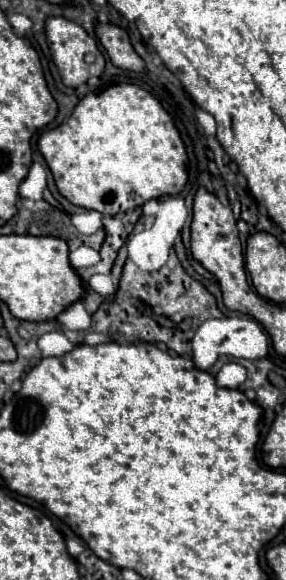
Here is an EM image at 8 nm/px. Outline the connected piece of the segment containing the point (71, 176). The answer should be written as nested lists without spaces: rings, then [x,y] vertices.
[[[134,83],[112,85],[102,93],[86,95],[66,123],[52,131],[44,131],[38,139],[38,149],[44,155],[58,191],[74,205],[94,209],[102,215],[118,215],[142,207],[150,199],[176,195],[188,181],[186,149],[182,137],[160,101],[146,89]]]

